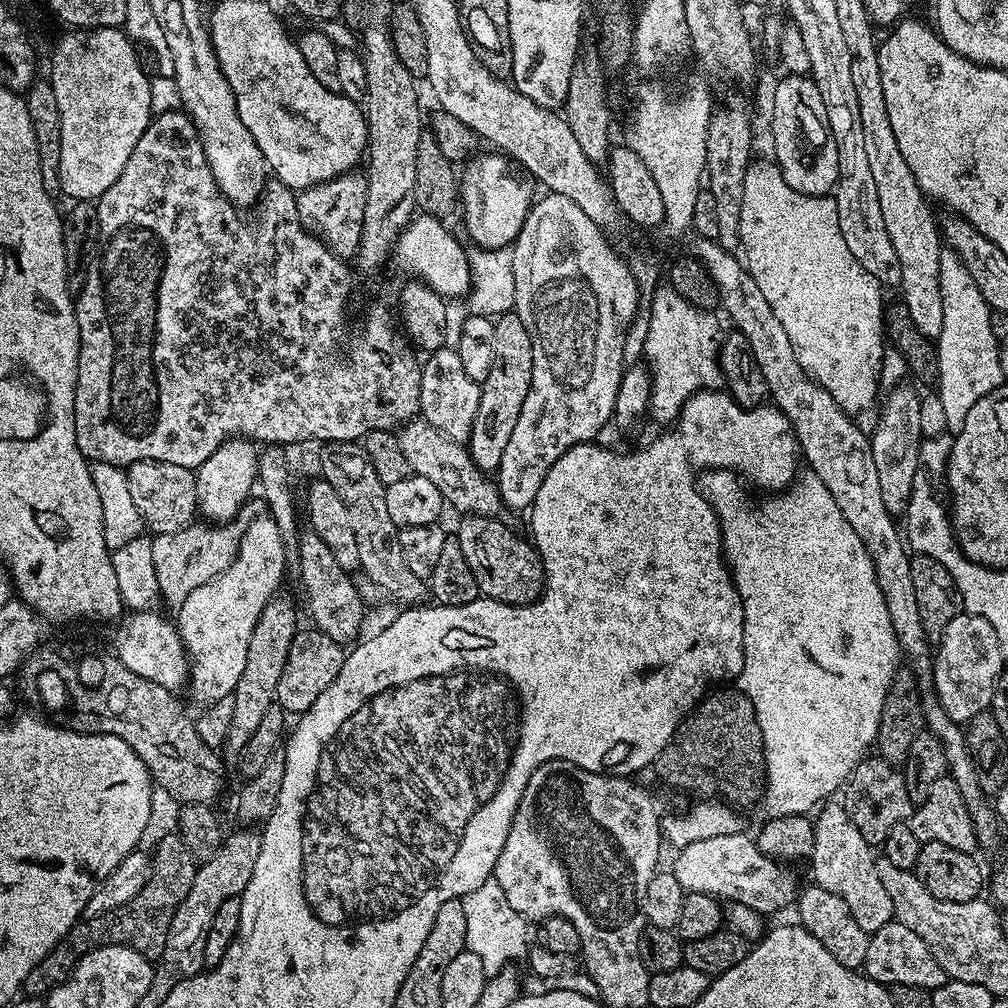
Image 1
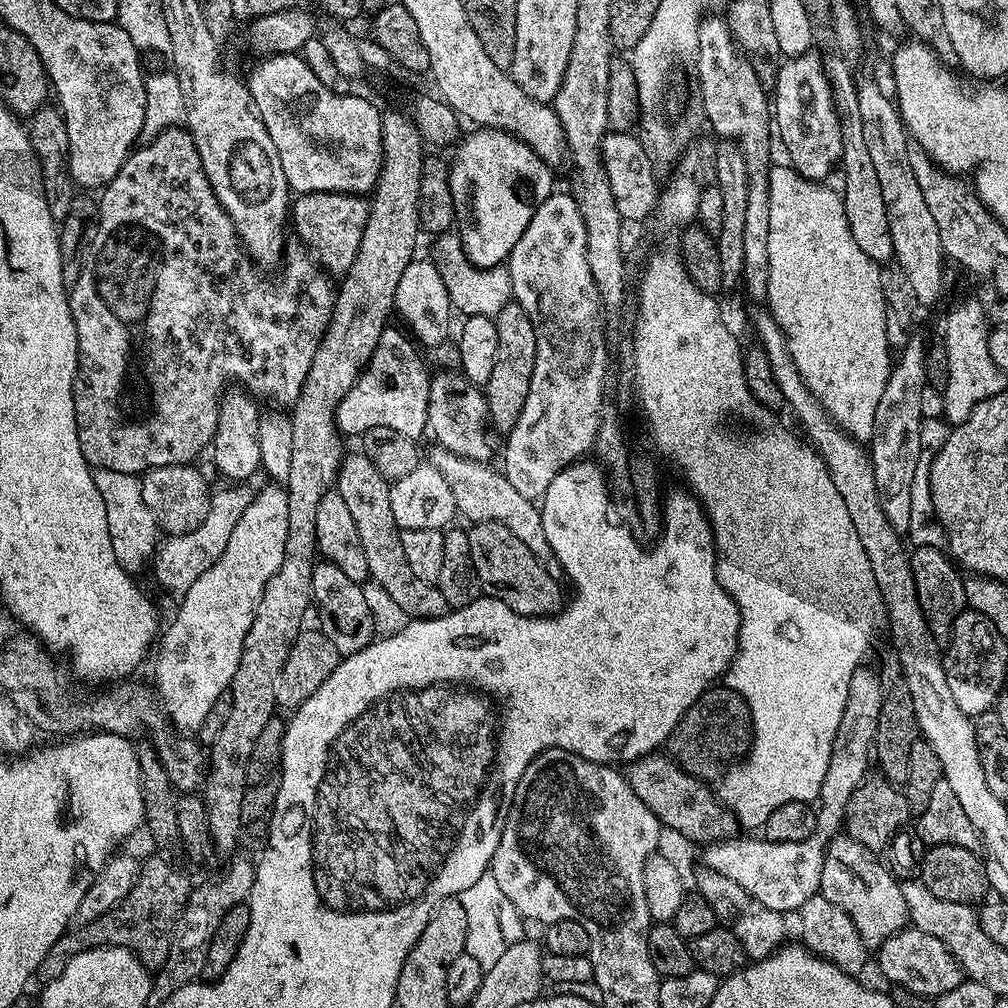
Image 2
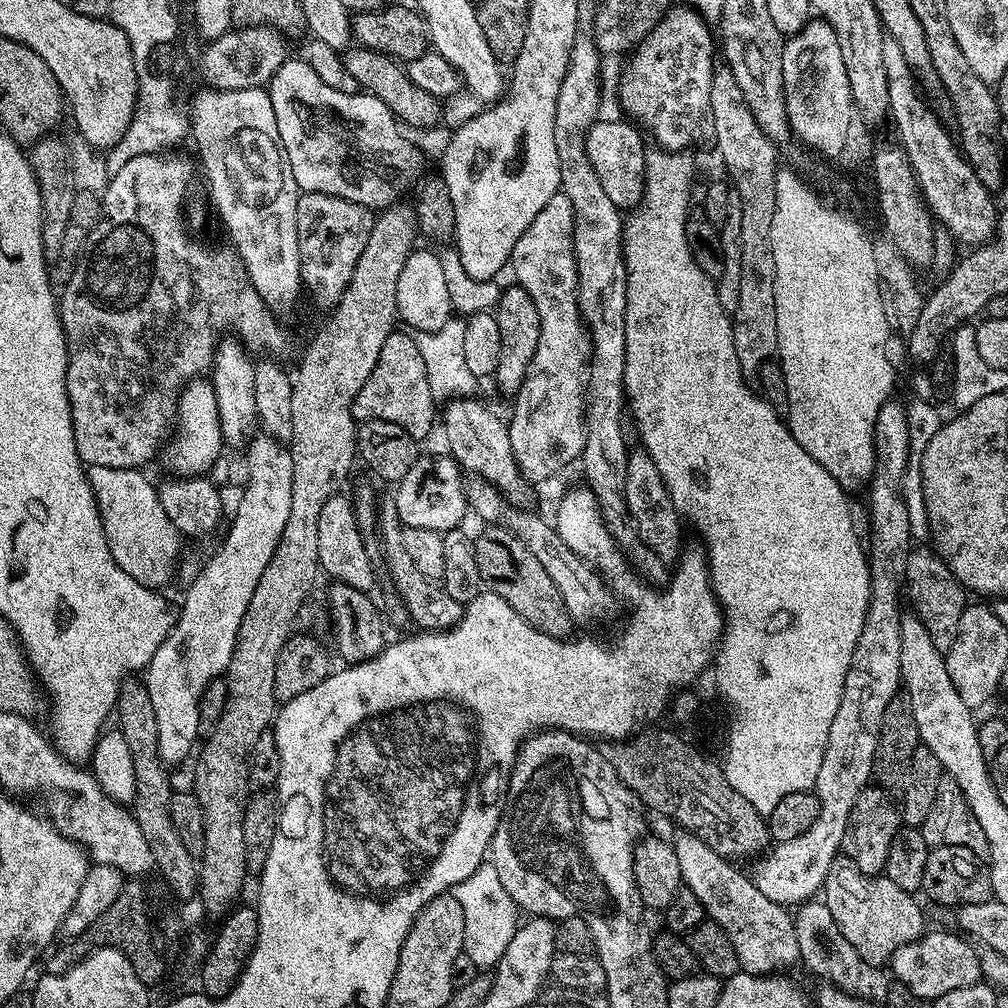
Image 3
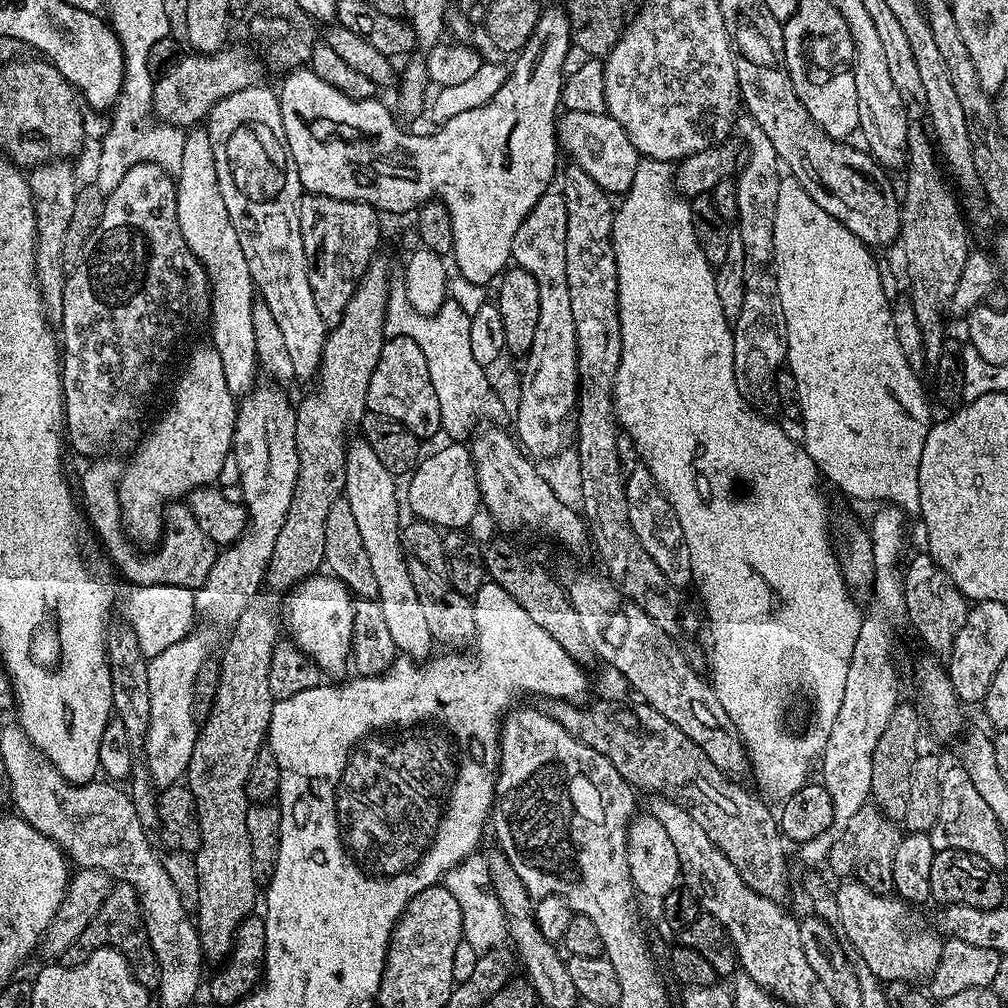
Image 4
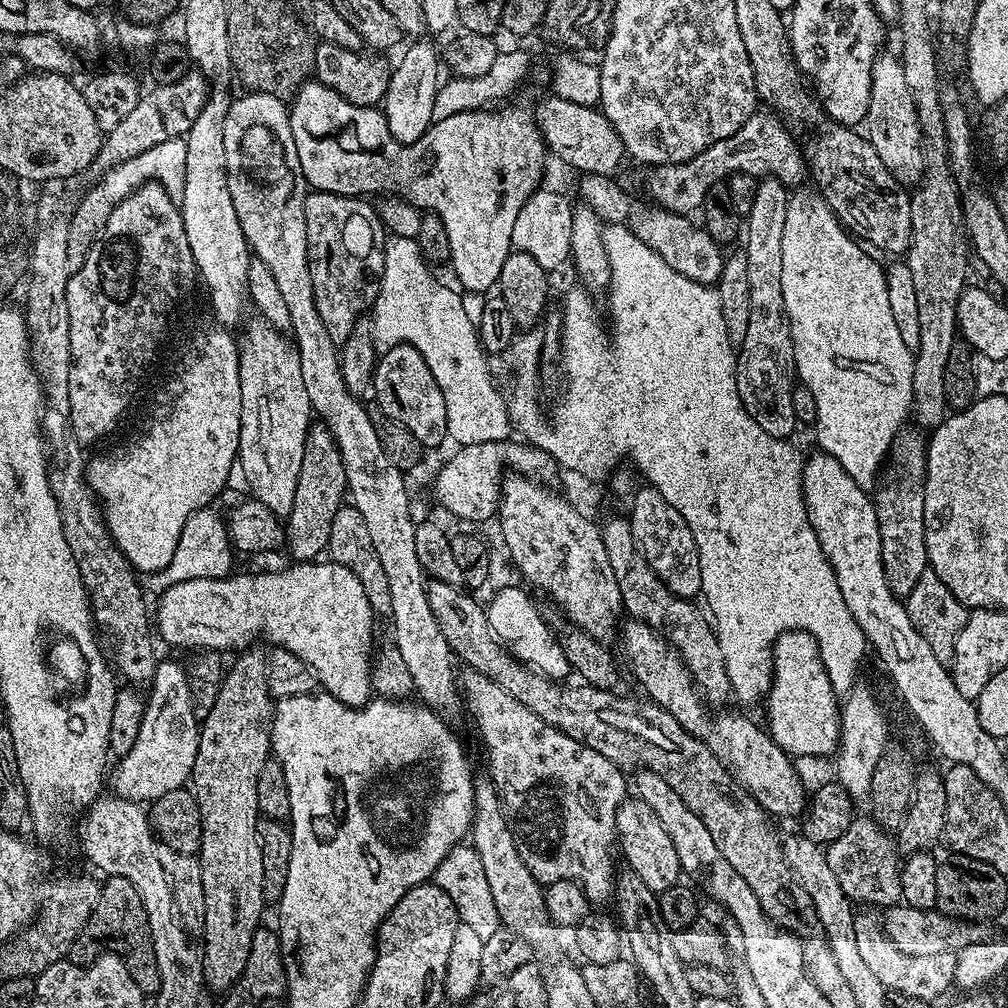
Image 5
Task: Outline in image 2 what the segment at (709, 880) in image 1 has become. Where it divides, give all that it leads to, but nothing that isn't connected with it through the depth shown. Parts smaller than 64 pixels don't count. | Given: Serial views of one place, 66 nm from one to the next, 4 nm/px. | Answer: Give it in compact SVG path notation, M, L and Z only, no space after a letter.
M868 666L859 667L851 678L845 712L818 797L820 808L816 812L816 830L810 834L810 838L798 842L774 842L763 838L721 840L703 849L703 867L710 872L726 874L726 878L738 882L738 886L742 886L746 894L750 894L770 910L783 914L795 913L802 902L806 902L806 898L817 895L822 882L824 853L827 852L832 837L841 831L850 794L854 794L854 790L870 772L868 760L870 764L878 714L882 710L885 691L885 685L880 685L879 678Z

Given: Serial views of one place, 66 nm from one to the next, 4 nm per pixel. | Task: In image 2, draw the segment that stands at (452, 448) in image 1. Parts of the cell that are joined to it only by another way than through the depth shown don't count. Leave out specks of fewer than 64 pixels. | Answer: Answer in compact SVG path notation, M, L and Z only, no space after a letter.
M439 446L433 449L430 463L440 471L442 478L446 478L450 485L450 494L454 494L457 513L461 517L465 516L468 522L498 522L506 526L506 530L510 530L514 538L522 538L522 542L526 542L528 549L540 560L548 562L553 559L552 545L548 543L549 533L542 526L539 507L533 501L522 498L522 494L518 494L518 490L510 486L499 467L491 468L491 463L459 457L458 454L450 453Z

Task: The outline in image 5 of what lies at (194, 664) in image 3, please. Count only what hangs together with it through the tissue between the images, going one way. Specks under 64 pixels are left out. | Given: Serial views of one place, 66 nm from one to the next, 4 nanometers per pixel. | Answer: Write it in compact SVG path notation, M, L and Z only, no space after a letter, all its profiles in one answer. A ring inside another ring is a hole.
M263 318L245 323L244 337L240 336L240 389L242 390L242 414L240 415L240 451L238 462L246 474L248 492L273 510L287 510L294 502L294 490L298 486L298 470L302 470L302 450L306 434L314 420L310 394L306 394L306 382L302 382L302 366L295 343L283 331L276 329ZM161 659L148 689L138 738L134 738L130 750L115 761L116 769L114 764L110 772L111 791L137 802L157 800L162 794L183 788L191 781L200 737L200 724L194 718L188 674L183 663Z

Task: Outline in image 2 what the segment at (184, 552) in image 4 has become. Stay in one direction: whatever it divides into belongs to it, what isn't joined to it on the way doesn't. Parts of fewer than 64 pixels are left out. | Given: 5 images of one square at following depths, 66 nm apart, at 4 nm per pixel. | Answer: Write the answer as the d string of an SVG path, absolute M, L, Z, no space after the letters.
M105 468L95 469L92 477L94 486L98 486L98 494L102 494L102 502L106 505L106 523L110 525L110 546L114 546L114 558L118 558L126 570L133 570L139 564L147 565L156 555L158 525L154 514L143 501L141 481L136 476Z

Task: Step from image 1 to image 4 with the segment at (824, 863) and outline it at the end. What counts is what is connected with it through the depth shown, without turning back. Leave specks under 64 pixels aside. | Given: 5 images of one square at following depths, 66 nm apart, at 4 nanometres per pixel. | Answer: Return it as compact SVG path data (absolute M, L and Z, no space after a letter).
M855 882L841 884L844 885L840 889L837 887L834 892L838 902L838 928L850 948L852 943L851 951L860 955L859 963L865 964L881 982L918 982L914 980L923 981L931 977L937 962L940 961L941 937L930 930L900 932L900 916L906 915L910 908L895 895L872 892L866 885Z

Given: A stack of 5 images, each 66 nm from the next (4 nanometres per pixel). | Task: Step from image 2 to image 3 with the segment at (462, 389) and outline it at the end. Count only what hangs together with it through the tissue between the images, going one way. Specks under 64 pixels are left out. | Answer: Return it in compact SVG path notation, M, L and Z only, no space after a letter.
M469 396L449 401L442 410L440 424L444 426L444 436L449 455L461 469L472 476L482 477L507 496L514 506L525 507L532 498L531 483L520 473L507 423L477 398Z

